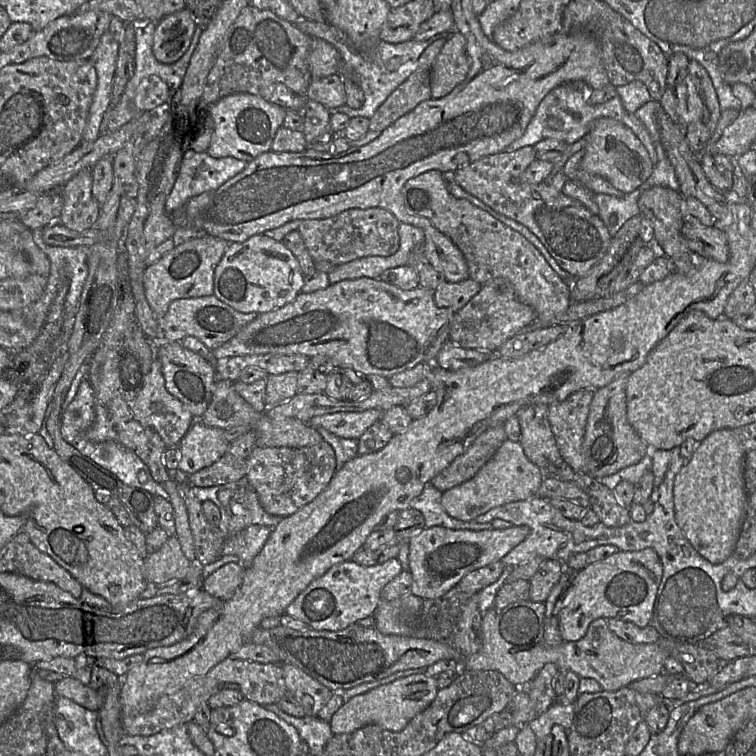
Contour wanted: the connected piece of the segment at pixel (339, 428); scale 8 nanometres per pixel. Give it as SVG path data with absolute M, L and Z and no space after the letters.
M368 409L359 412L335 412L309 420L313 428L322 427L338 438L358 439L372 424L380 420L382 411Z

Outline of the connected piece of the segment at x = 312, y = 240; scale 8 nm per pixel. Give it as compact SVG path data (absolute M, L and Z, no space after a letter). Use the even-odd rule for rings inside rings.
M379 207L349 209L326 219L303 220L298 232L316 261L328 261L339 266L368 256L390 256L399 248L400 221L388 210Z

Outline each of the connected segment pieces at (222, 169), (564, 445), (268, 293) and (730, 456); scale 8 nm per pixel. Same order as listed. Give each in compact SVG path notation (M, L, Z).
M189 149L183 156L177 178L173 188L166 199L165 209L171 216L174 212L181 209L191 198L204 192L213 191L222 186L229 179L242 172L248 162L234 157L213 158L207 151L199 153Z
M581 389L564 401L548 406L548 420L561 456L566 465L577 473L586 473L582 445L593 392L592 389Z
M257 234L244 242L230 243L215 269L213 295L239 312L261 314L280 308L294 300L302 292L303 284L304 274L293 253L281 241L276 241L264 234Z
M732 429L715 430L697 444L674 479L675 520L694 549L711 564L720 564L733 554L741 533L747 508L745 454Z

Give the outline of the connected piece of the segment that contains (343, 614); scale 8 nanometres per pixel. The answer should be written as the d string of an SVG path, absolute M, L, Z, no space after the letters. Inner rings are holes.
M398 558L374 566L362 566L351 559L332 566L322 576L313 580L285 609L285 614L300 619L309 628L314 630L338 631L358 620L373 615L381 601L383 587L402 571Z

